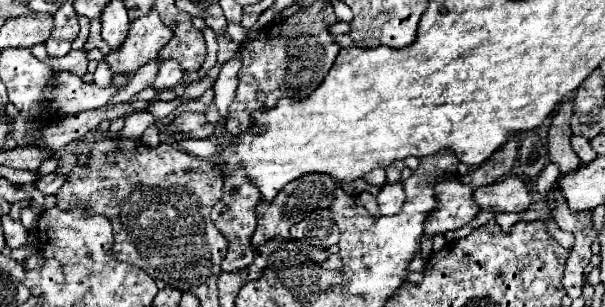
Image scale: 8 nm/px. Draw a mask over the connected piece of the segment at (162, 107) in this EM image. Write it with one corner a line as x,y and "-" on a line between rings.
178,98
176,100
172,100
172,102
162,102
162,100
152,100
150,102
150,106
146,108
146,112
152,112
156,118
164,118
164,116
168,116
170,112
174,112
176,108
180,106
180,102
178,102

